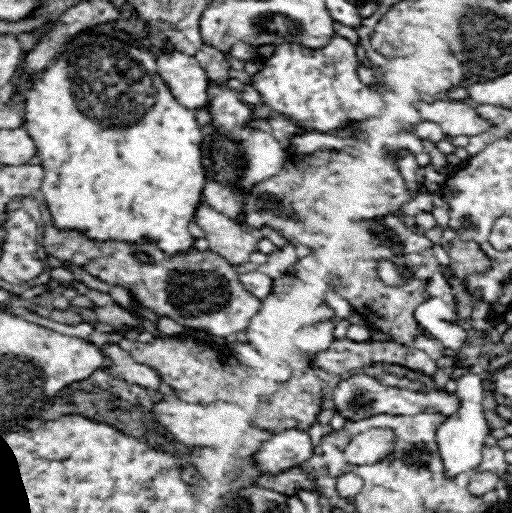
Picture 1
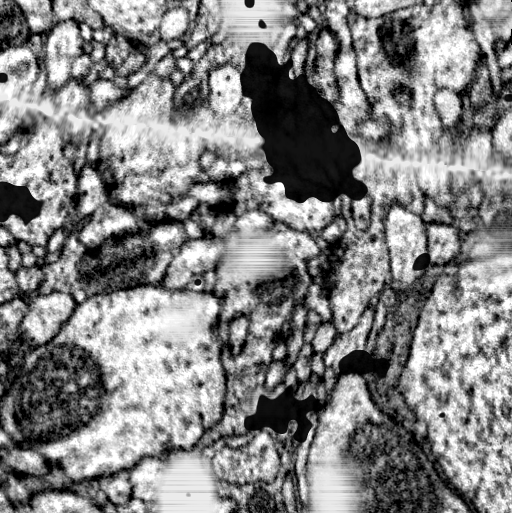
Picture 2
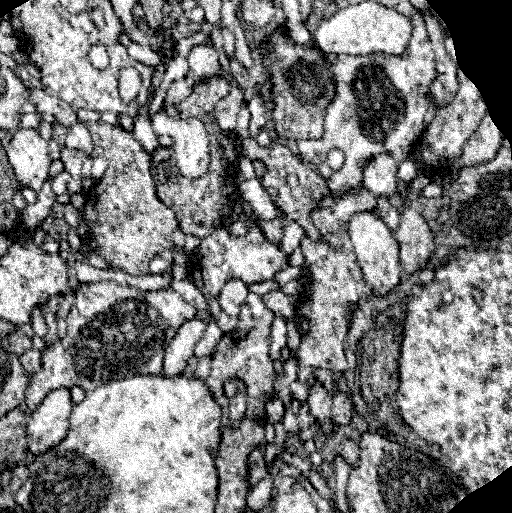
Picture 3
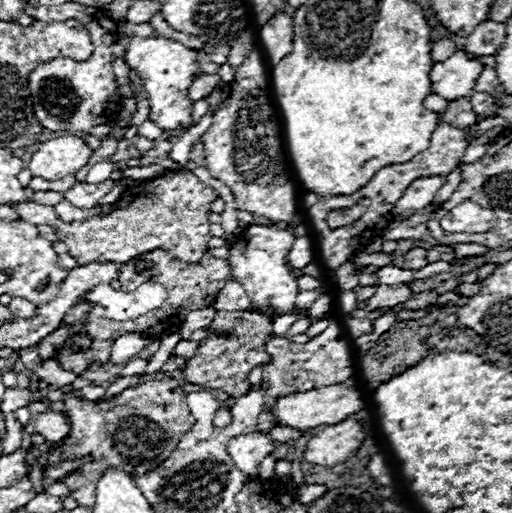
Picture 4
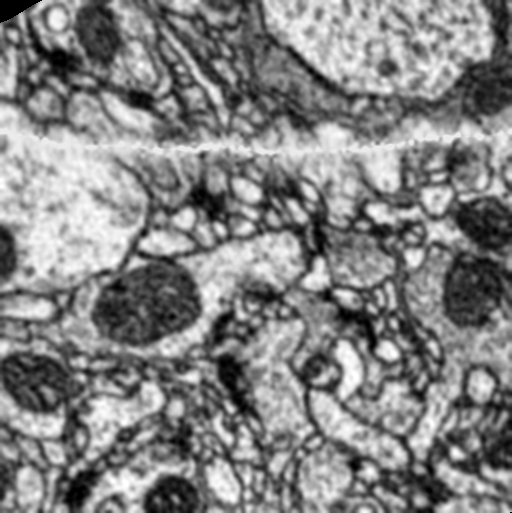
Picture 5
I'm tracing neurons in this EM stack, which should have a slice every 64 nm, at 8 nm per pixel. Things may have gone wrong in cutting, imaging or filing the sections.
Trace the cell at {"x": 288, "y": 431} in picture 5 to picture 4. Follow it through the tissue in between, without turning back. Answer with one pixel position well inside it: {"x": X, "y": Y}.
{"x": 169, "y": 213}

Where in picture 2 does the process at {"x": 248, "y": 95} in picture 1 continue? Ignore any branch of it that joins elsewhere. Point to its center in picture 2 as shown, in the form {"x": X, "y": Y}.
{"x": 57, "y": 239}

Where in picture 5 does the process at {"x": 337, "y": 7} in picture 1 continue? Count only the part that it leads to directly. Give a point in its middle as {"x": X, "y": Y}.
{"x": 57, "y": 455}

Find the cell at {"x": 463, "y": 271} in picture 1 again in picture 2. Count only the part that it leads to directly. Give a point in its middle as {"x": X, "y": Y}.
{"x": 207, "y": 22}

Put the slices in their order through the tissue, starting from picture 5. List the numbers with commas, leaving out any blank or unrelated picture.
5, 4, 3, 2, 1

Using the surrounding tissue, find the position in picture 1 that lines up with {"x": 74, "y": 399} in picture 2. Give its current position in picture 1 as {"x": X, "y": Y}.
{"x": 100, "y": 90}

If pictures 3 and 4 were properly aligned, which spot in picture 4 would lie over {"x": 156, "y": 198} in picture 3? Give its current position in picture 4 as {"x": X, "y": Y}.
{"x": 161, "y": 246}

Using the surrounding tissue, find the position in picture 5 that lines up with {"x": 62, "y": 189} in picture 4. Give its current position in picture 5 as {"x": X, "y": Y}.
{"x": 250, "y": 468}

